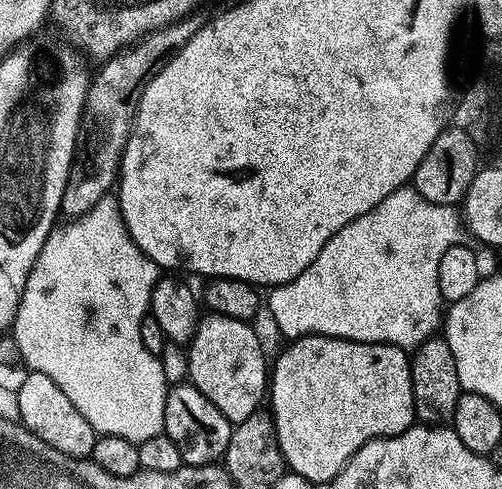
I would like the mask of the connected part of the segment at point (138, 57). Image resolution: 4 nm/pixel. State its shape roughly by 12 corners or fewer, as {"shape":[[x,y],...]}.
{"shape":[[180,19],[88,82],[59,206],[84,215],[116,186],[145,85],[197,30]]}

